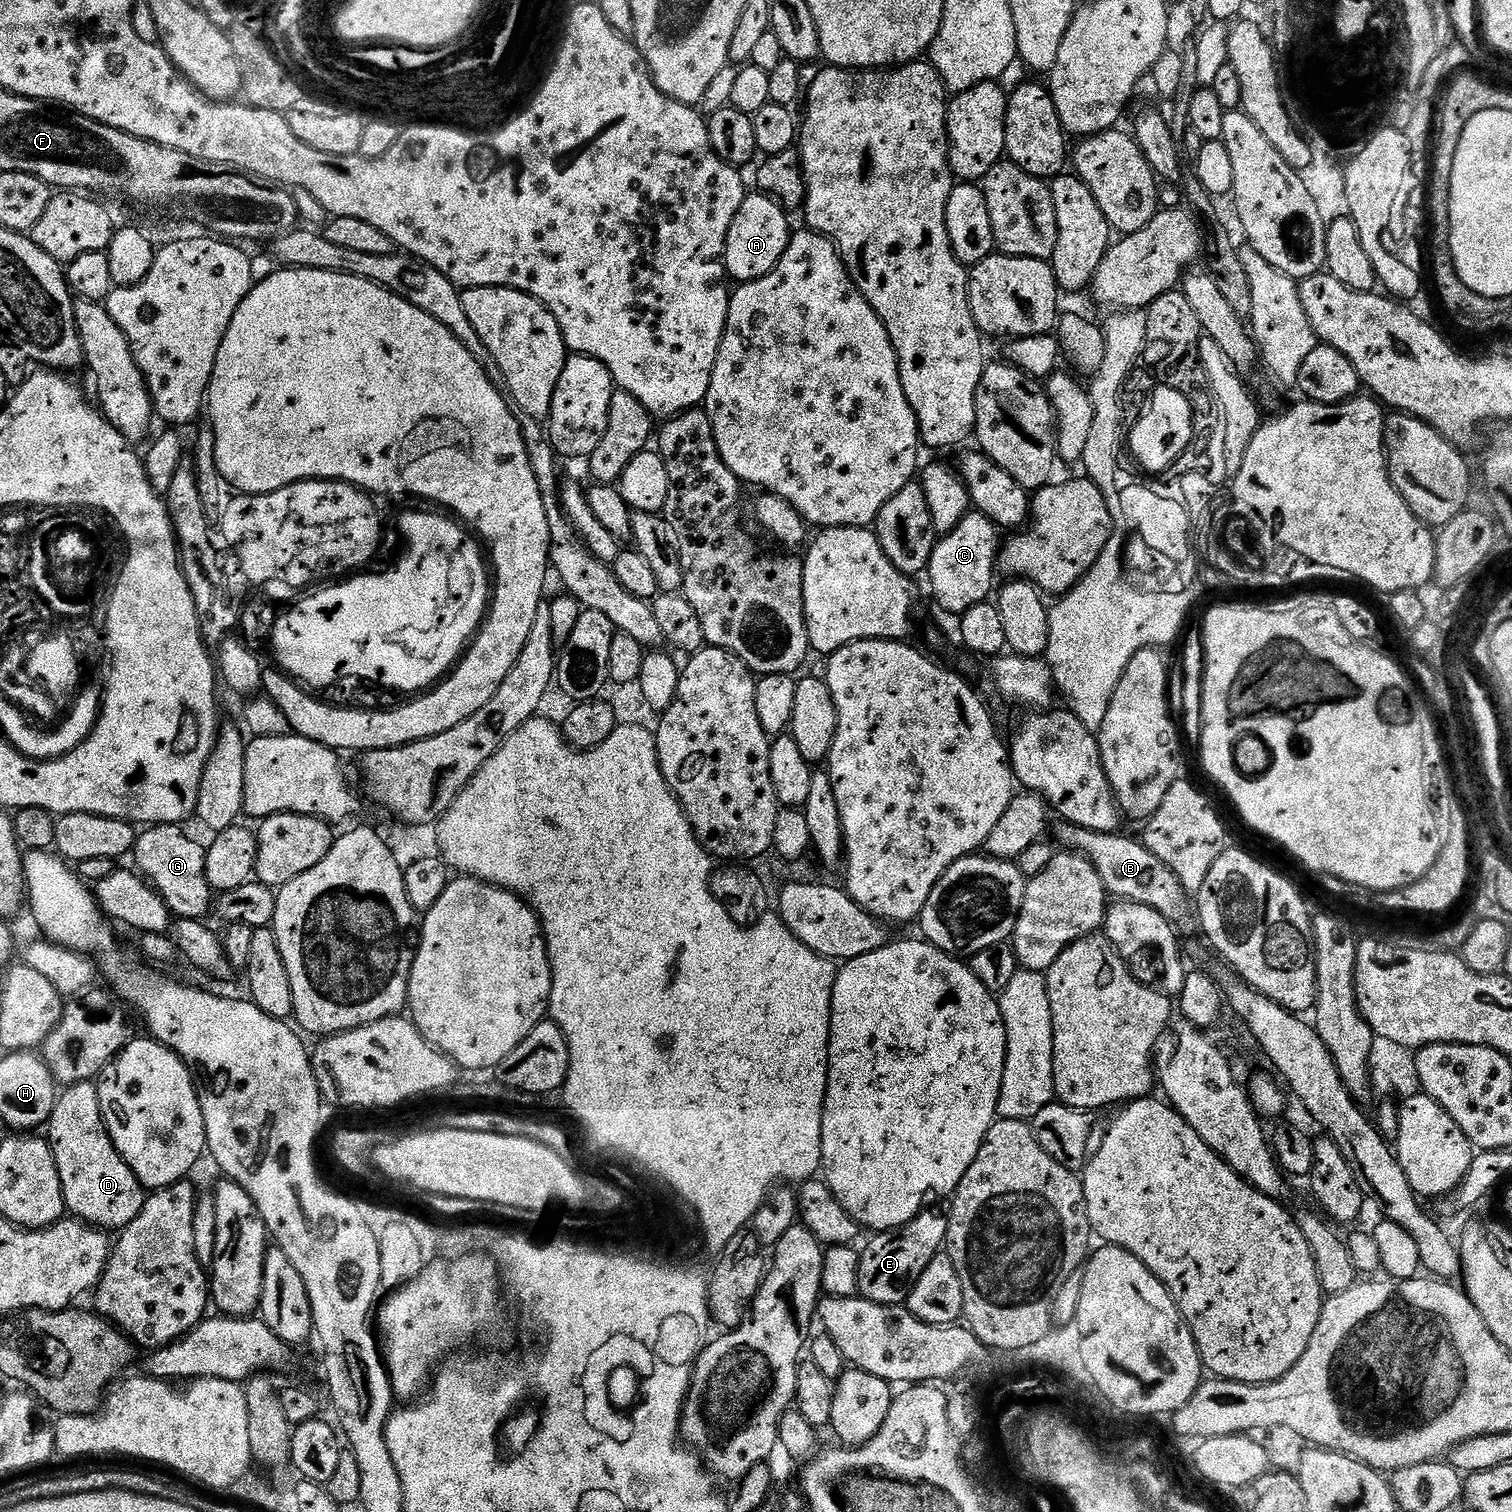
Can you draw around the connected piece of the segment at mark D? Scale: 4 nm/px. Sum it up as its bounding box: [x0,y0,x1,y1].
[46,1083,146,1230]

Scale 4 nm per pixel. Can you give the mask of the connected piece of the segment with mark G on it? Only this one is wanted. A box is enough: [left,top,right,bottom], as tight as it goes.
[135,824,214,920]

